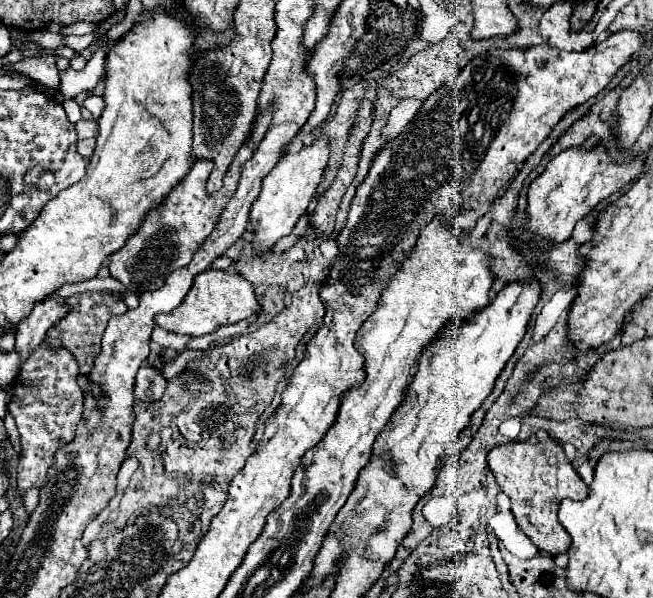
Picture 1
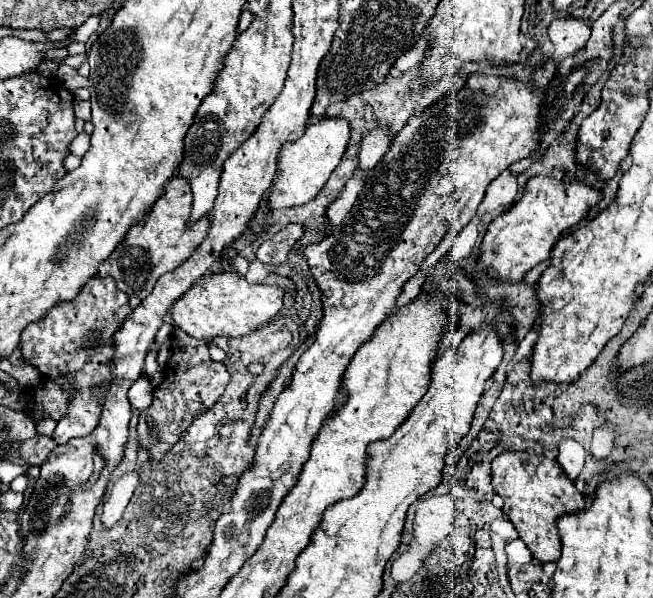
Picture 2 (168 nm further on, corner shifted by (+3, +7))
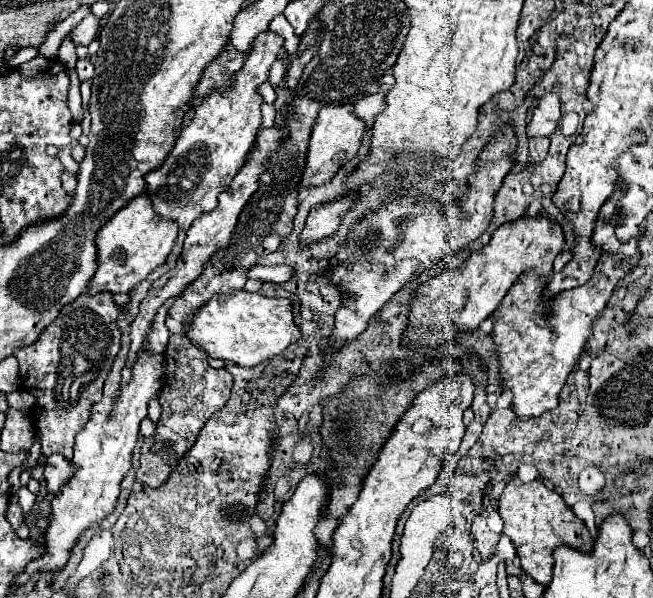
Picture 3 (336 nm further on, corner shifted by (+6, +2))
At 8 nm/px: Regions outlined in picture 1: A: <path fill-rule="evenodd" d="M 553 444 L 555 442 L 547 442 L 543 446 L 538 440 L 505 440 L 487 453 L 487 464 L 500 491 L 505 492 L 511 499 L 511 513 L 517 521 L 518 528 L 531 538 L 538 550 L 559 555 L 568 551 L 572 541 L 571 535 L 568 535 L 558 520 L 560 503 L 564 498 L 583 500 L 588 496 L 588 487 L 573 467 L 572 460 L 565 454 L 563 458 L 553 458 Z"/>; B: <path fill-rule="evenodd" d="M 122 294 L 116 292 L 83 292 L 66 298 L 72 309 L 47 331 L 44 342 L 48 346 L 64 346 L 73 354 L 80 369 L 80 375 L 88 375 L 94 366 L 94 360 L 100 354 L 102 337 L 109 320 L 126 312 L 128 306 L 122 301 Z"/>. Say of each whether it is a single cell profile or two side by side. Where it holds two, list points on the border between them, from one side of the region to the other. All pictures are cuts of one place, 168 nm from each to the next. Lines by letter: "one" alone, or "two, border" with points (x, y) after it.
A: one
B: one

